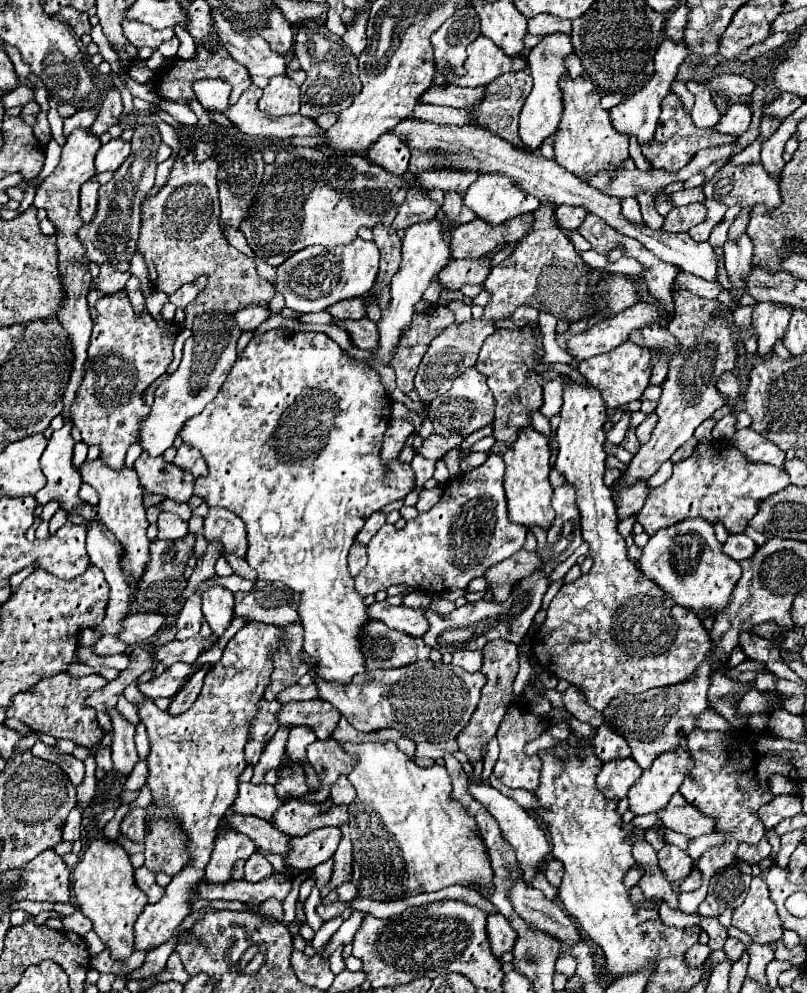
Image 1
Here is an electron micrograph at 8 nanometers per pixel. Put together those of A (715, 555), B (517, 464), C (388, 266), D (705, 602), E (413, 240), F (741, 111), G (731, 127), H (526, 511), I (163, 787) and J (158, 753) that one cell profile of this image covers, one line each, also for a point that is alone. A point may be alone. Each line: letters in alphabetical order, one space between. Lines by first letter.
A D
B H
C
E
F G
I J

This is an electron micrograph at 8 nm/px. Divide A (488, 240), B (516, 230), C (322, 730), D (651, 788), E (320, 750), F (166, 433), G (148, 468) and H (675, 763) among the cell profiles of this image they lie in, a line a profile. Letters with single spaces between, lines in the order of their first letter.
A B
C
D H
E
F
G

